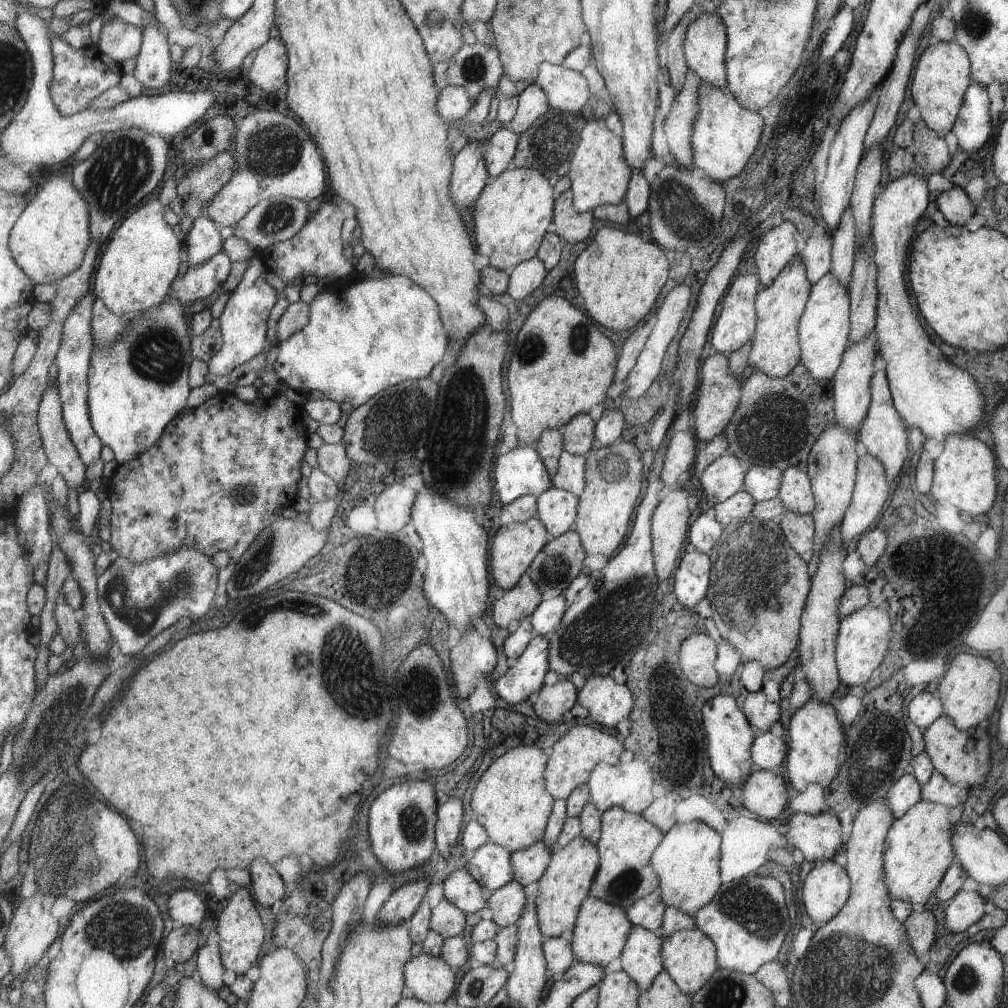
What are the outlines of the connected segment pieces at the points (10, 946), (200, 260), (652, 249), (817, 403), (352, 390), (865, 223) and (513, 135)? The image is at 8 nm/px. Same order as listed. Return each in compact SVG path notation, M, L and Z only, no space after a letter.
M37 892L33 898L25 900L15 910L15 916L13 916L13 922L11 922L11 932L7 934L7 942L5 942L5 950L9 952L9 956L13 960L11 976L15 976L17 984L25 982L29 972L35 970L41 964L45 954L53 948L55 940L59 938L59 930L61 928L59 928L59 920L51 914L53 904L55 904L55 896L53 894Z
M207 214L199 220L193 222L193 230L187 234L187 264L185 270L195 268L195 266L203 266L205 262L209 262L213 256L221 254L225 240L221 236L223 228L209 218Z
M601 228L593 244L575 262L575 286L585 298L587 314L601 326L611 328L613 332L631 330L653 310L659 294L663 292L663 286L669 280L669 274L671 274L669 262L671 258L665 256L663 248L651 238L637 236L637 230L623 232L619 228Z
M801 362L787 378L769 378L755 372L741 386L739 406L721 436L727 440L727 456L737 458L751 468L773 466L781 472L787 468L809 470L809 456L815 442L835 426L833 382L817 382Z
M385 272L377 274L377 278L363 278L363 282L357 280L347 290L335 284L325 292L319 292L309 304L309 324L289 340L275 340L273 346L279 354L273 368L283 382L291 384L291 388L301 394L317 390L323 392L325 398L341 404L349 402L357 410L389 388L429 378L439 362L447 362L451 358L451 344L451 334L447 332L441 306L433 294L423 290L413 278Z
M883 146L867 152L867 156L857 166L855 184L851 192L851 214L855 220L855 246L857 250L863 250L871 242L871 218L873 218L873 196L875 188L881 180L881 154Z
M503 126L485 142L485 160L493 180L499 178L509 168L513 168L519 150L519 140L521 136L517 132Z

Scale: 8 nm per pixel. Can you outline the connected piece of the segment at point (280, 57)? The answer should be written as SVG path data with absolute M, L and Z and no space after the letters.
M279 38L269 40L257 50L257 58L249 70L249 80L265 92L277 92L289 82L287 46Z

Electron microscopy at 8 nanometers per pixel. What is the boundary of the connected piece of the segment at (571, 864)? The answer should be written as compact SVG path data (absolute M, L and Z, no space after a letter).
M583 836L573 840L563 850L555 850L551 866L541 878L539 892L537 892L537 910L541 918L541 932L545 934L545 938L551 940L551 938L563 938L573 934L581 914L581 906L587 902L589 896L593 896L591 890L593 884L597 882L599 870L601 870L599 846Z

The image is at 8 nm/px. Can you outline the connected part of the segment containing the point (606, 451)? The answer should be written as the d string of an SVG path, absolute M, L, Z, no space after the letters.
M605 410L603 418L597 422L597 444L587 456L587 488L581 496L581 512L575 532L581 534L587 556L601 554L611 560L621 546L629 540L631 522L639 496L643 492L645 466L641 462L643 452L629 440L625 440L627 416L621 410Z

